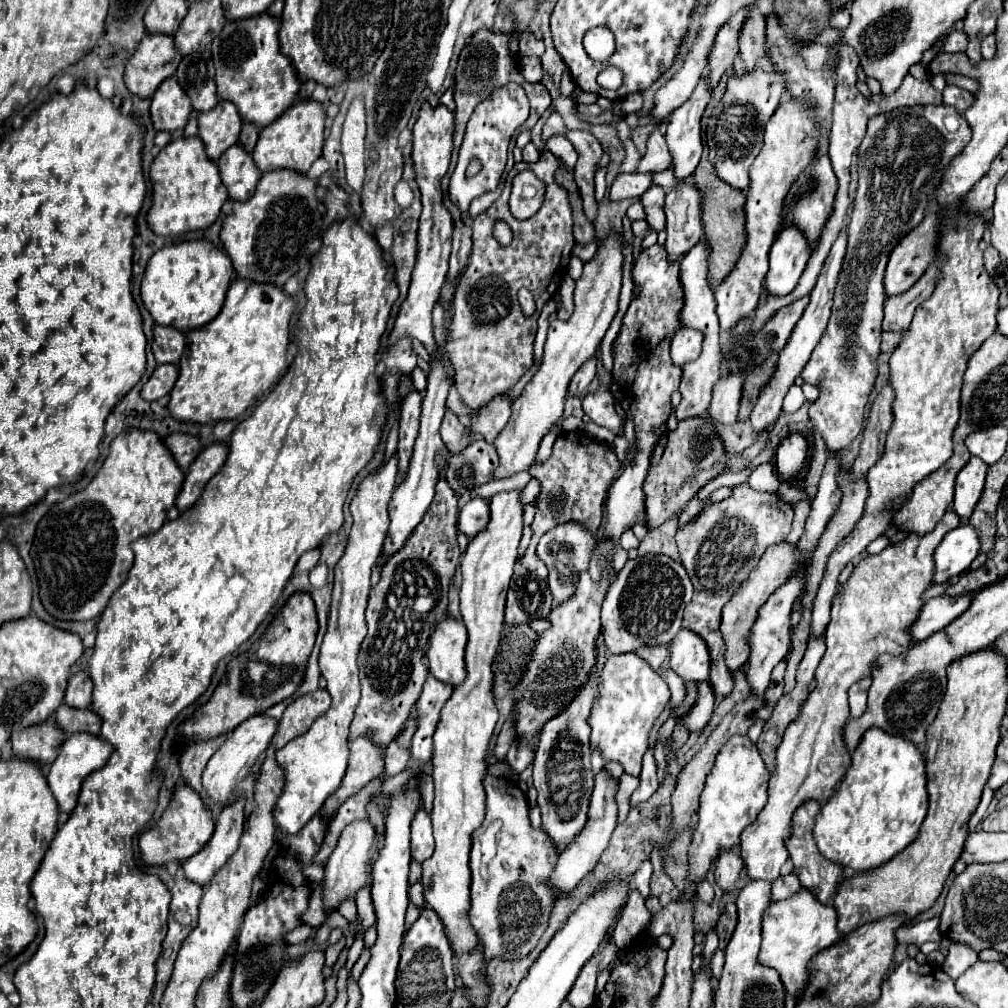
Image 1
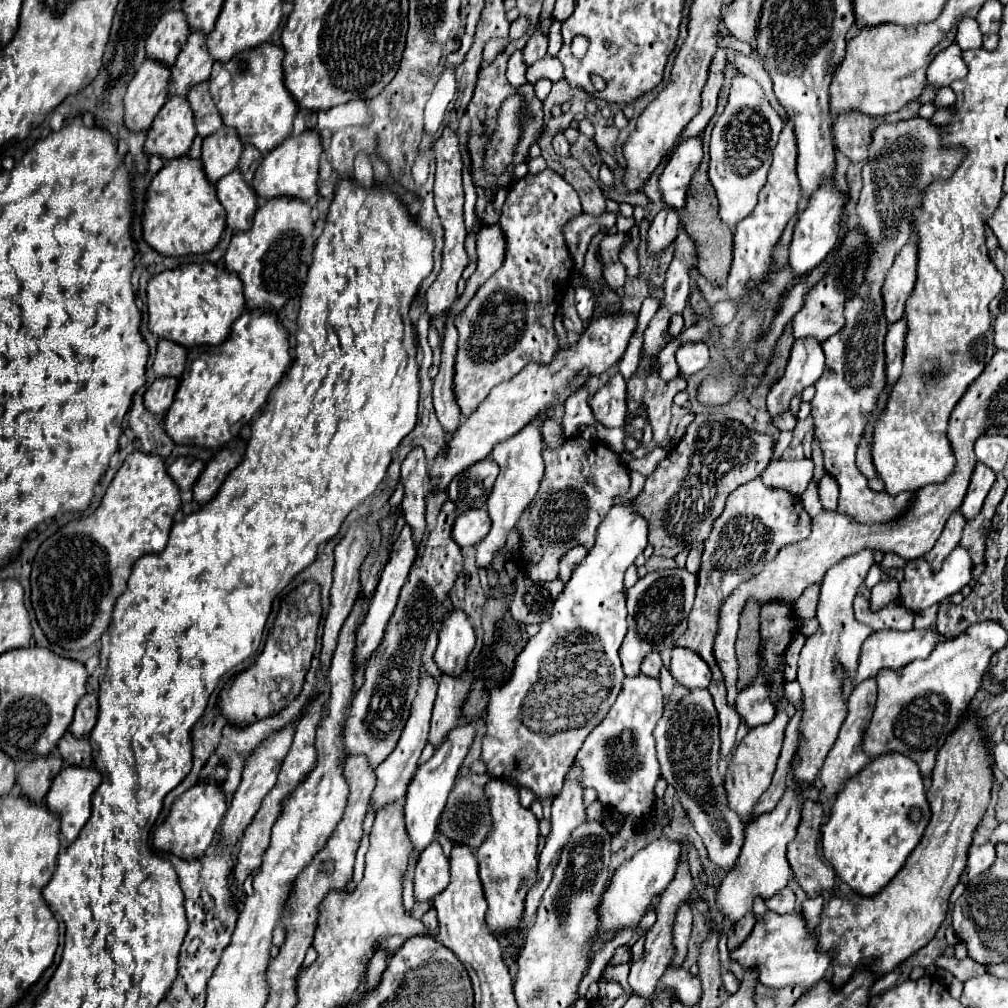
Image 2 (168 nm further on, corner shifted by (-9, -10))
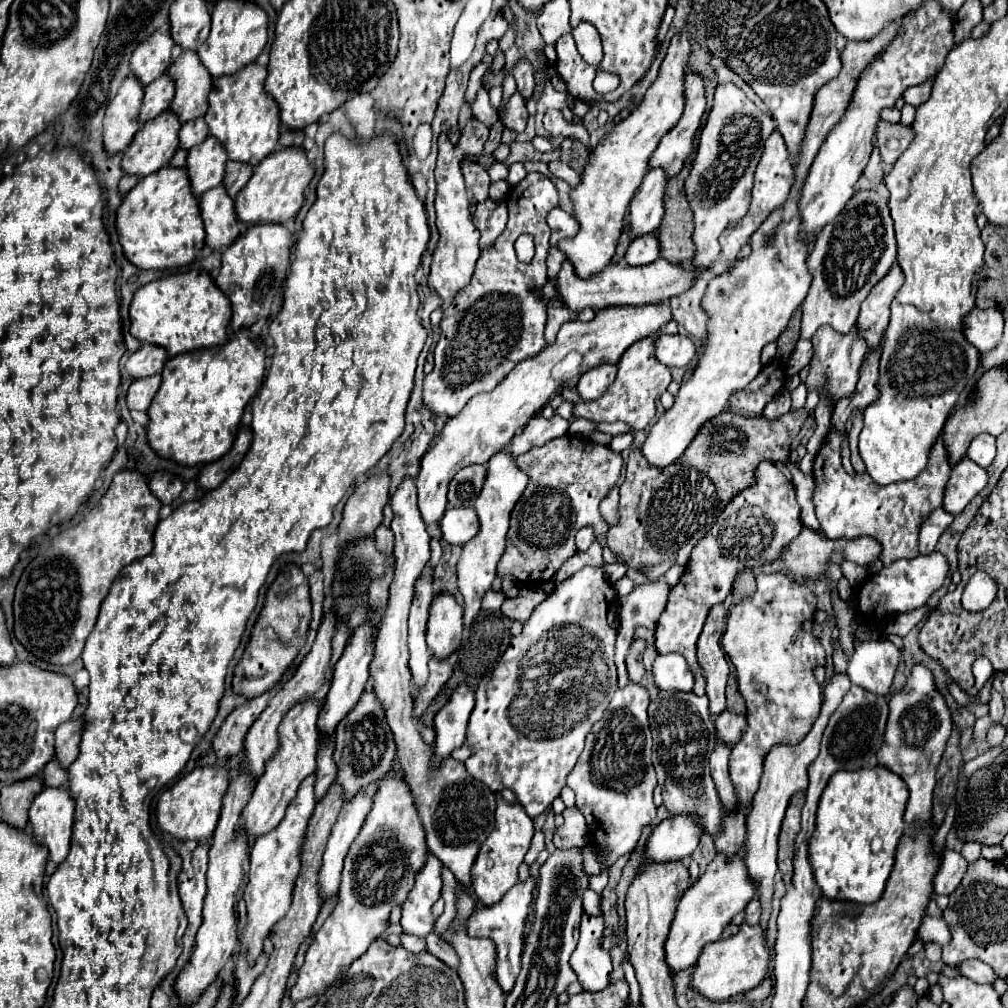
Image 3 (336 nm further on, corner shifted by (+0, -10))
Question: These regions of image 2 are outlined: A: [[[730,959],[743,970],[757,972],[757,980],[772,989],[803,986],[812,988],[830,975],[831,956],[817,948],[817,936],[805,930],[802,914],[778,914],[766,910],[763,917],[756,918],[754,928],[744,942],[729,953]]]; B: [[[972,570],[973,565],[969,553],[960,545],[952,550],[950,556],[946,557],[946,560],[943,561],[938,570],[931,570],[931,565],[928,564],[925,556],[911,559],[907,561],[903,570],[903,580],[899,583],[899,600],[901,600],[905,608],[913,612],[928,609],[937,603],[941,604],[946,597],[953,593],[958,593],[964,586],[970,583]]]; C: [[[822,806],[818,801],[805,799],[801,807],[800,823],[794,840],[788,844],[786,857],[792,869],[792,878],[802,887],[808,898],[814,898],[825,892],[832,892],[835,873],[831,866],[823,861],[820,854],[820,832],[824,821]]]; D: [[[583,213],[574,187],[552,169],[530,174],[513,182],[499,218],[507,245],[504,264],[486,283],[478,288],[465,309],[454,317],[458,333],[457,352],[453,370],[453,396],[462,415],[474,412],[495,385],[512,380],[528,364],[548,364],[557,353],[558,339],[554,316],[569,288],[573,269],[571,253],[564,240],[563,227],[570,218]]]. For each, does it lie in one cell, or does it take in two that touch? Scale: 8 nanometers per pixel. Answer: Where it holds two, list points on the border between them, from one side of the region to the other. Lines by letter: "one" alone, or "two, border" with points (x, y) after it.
A: one
B: one
C: one
D: one

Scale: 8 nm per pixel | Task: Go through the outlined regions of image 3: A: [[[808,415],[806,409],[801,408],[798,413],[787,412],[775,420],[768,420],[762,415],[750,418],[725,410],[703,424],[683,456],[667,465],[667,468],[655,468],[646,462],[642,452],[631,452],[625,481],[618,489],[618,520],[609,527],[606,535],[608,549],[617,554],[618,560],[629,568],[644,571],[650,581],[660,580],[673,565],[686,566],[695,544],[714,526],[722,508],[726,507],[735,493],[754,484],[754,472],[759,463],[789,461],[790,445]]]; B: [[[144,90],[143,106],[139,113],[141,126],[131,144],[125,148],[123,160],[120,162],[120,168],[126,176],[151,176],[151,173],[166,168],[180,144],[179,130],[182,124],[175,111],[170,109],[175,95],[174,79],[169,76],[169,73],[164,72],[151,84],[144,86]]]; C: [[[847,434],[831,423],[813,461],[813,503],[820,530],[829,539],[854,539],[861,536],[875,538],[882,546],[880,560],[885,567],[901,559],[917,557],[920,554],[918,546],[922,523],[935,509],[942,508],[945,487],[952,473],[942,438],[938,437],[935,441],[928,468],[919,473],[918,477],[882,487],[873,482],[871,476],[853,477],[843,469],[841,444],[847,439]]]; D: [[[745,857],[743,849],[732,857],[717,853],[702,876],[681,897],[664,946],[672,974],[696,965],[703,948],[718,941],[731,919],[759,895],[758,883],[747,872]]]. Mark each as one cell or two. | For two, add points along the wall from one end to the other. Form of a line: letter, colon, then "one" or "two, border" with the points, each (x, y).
A: one
B: two, border (169, 108), (161, 111), (156, 116), (152, 116), (141, 125)
C: one
D: one

